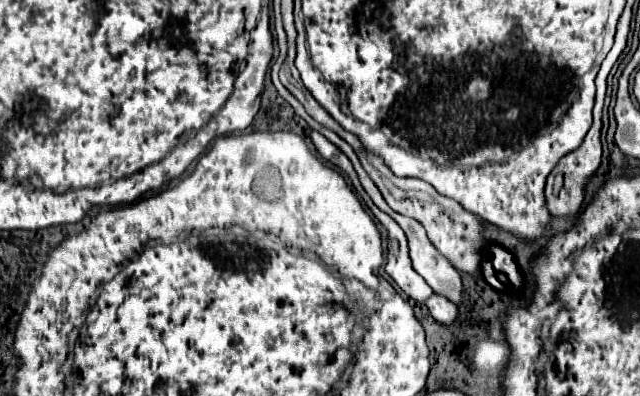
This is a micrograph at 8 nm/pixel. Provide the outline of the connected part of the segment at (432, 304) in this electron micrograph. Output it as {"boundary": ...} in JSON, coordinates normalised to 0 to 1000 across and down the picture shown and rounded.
{"boundary":[[[677,740],[664,765],[667,765],[673,795],[692,821],[708,816],[708,806],[714,801],[714,770],[686,740]]]}

